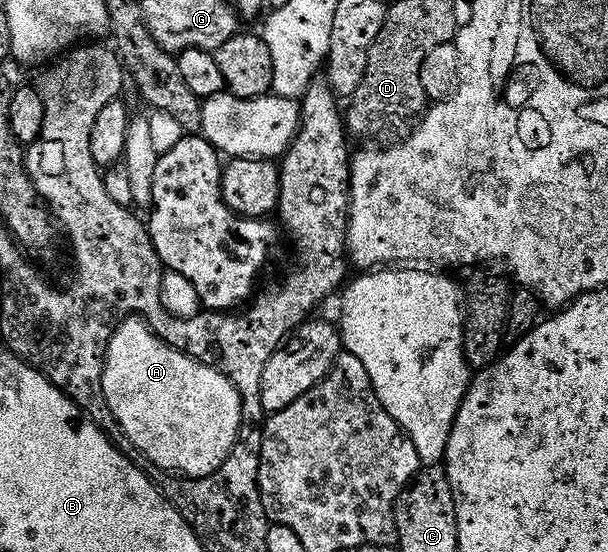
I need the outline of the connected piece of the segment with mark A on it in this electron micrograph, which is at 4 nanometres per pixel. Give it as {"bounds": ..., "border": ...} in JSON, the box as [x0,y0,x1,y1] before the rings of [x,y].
{"bounds":[101,317,241,480],"border":[[[126,317],[113,329],[106,346],[102,365],[101,392],[103,403],[117,418],[121,431],[154,463],[165,471],[178,471],[190,480],[211,474],[229,456],[241,418],[241,395],[221,371],[206,367],[189,355],[175,351],[170,343],[161,340],[140,318]]]}

